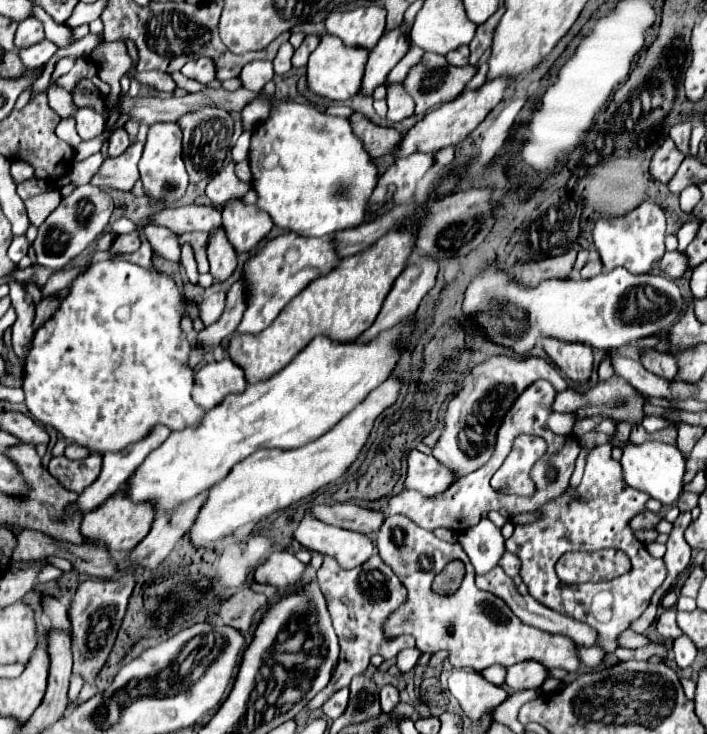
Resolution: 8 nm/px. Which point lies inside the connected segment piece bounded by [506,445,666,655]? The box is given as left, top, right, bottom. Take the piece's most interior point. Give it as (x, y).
(595, 516)

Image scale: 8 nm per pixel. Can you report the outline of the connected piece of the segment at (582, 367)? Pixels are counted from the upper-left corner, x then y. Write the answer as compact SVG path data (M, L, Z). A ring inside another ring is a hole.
M542 339L542 349L550 361L564 373L566 379L586 383L594 369L592 349L582 343L562 343L556 339Z

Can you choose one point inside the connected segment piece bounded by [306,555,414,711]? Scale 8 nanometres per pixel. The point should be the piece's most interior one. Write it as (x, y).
(359, 600)

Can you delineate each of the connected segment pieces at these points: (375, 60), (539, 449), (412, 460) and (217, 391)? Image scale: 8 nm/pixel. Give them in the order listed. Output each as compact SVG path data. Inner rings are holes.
M400 23L396 29L390 29L382 35L382 41L370 51L366 73L362 81L362 93L370 95L374 87L382 85L390 73L390 69L408 53L408 25Z
M520 435L502 467L494 473L490 485L500 491L502 487L514 495L532 495L534 483L528 473L532 465L546 453L546 443L534 435ZM502 485L502 487L500 487Z
M416 449L408 455L408 489L416 489L422 495L436 495L446 491L456 479L458 475L444 467L436 457L424 455Z
M230 357L200 365L194 381L192 397L204 411L216 407L230 393L242 393L248 385L242 369Z

